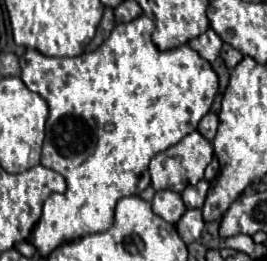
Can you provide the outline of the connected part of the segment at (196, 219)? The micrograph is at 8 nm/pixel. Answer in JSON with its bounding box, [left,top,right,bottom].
[176,209,204,245]

